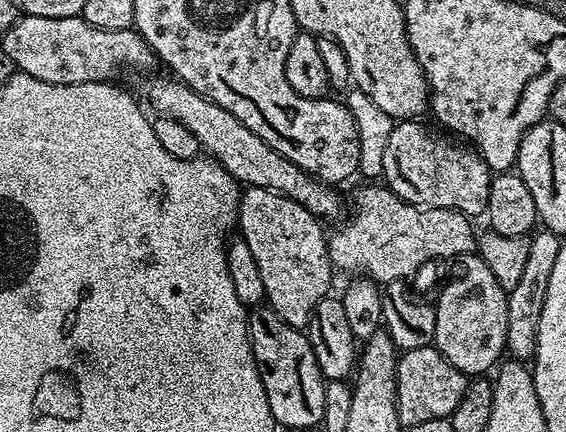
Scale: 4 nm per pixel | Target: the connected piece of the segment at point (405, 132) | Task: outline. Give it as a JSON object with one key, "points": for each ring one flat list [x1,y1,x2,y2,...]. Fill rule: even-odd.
{"points":[[403,119,394,124,392,132,389,135,387,145,385,146,385,154,383,154,383,179,394,194,399,191,399,173,395,173,395,161,401,165,401,175,409,177,421,195,417,195,417,199,421,199,422,207,455,209,468,217,481,216,488,210,490,195,491,171,487,168,484,159,477,150,470,146,461,144,457,145,443,136,438,130,433,131,429,127,425,127,423,122,415,119]]}

